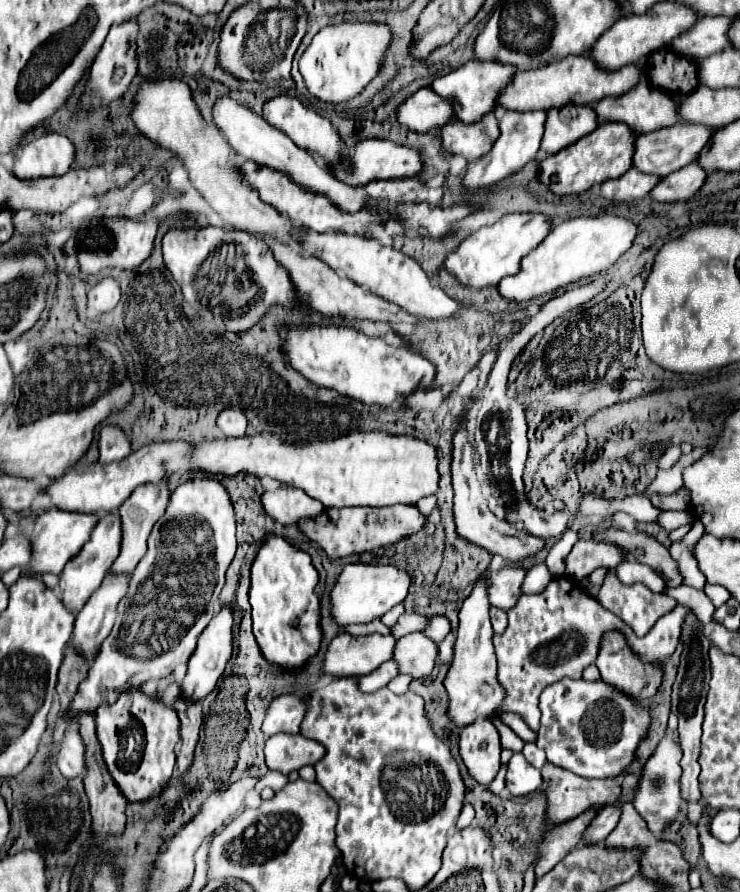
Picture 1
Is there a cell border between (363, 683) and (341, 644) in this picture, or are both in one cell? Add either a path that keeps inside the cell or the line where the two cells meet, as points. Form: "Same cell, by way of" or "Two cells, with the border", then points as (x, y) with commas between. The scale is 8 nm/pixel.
Two cells, with the border (357, 678), (367, 675), (368, 673), (372, 673), (372, 671), (379, 669), (380, 665), (383, 665), (386, 661), (393, 660)

